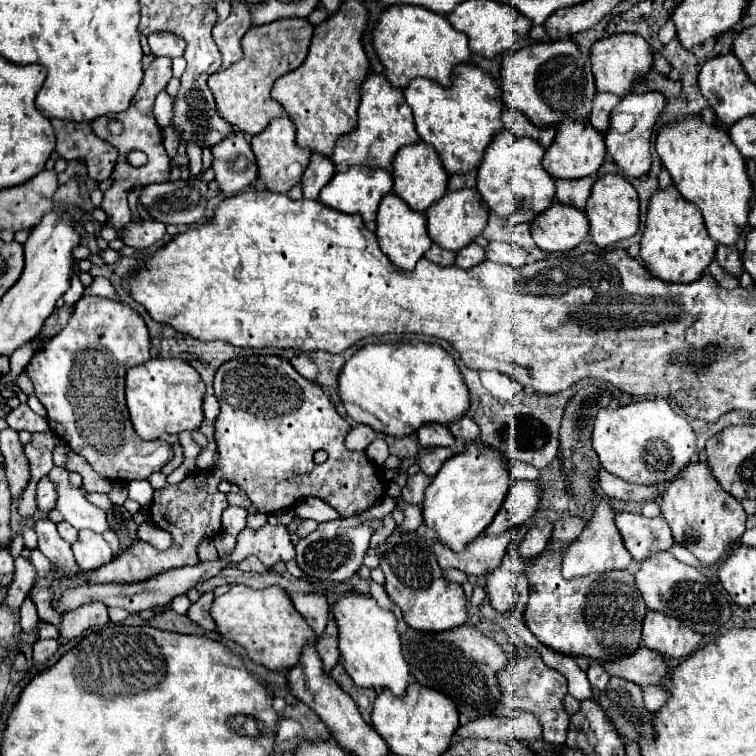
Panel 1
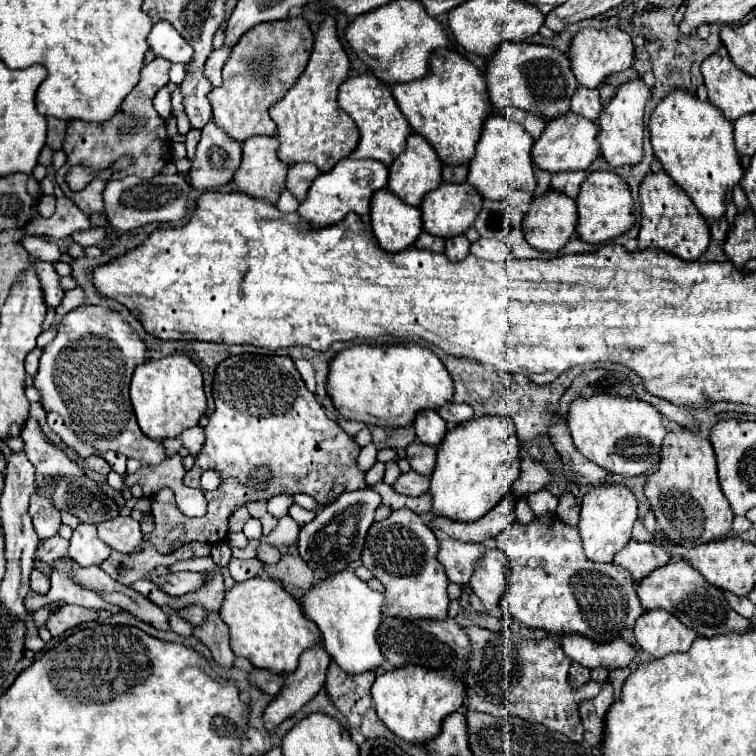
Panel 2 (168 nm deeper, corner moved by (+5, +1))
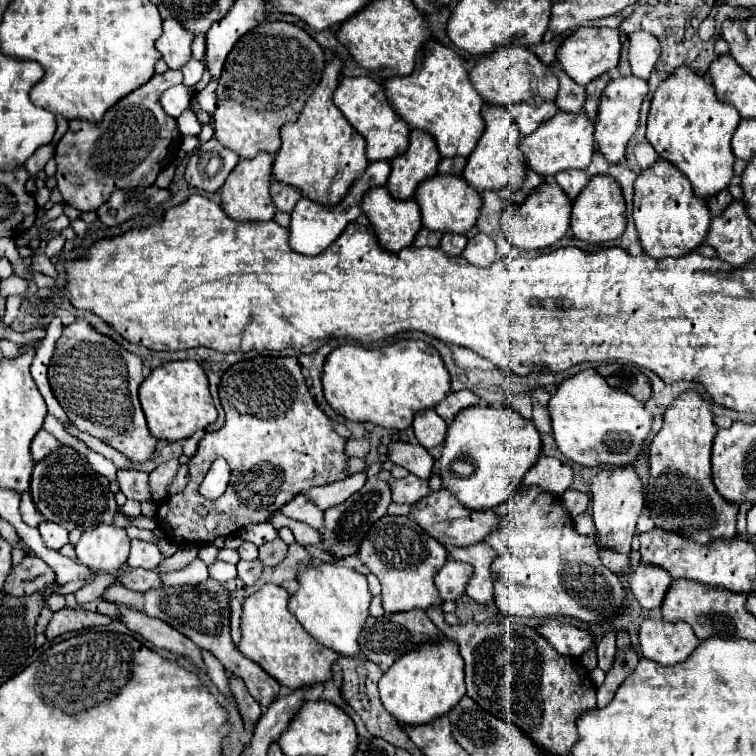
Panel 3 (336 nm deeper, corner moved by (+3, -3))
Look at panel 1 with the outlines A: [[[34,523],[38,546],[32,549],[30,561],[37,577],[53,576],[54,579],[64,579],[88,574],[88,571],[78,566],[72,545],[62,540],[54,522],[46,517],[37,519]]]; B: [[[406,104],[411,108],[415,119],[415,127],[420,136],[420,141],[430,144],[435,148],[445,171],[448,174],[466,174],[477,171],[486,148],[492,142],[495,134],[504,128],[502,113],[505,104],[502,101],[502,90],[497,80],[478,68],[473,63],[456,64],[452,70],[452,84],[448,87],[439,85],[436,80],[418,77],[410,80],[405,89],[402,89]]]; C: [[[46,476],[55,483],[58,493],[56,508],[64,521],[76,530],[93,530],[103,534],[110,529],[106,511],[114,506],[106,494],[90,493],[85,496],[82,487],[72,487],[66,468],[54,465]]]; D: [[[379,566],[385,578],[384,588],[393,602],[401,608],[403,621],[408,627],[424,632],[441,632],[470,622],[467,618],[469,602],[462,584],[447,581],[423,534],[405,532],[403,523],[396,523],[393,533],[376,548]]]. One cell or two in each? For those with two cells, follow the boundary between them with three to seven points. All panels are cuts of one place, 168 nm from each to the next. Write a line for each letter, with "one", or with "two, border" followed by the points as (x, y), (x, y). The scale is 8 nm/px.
A: two, border (36, 549), (51, 563), (53, 575)
B: one
C: two, border (85, 497), (95, 505), (105, 511)
D: one

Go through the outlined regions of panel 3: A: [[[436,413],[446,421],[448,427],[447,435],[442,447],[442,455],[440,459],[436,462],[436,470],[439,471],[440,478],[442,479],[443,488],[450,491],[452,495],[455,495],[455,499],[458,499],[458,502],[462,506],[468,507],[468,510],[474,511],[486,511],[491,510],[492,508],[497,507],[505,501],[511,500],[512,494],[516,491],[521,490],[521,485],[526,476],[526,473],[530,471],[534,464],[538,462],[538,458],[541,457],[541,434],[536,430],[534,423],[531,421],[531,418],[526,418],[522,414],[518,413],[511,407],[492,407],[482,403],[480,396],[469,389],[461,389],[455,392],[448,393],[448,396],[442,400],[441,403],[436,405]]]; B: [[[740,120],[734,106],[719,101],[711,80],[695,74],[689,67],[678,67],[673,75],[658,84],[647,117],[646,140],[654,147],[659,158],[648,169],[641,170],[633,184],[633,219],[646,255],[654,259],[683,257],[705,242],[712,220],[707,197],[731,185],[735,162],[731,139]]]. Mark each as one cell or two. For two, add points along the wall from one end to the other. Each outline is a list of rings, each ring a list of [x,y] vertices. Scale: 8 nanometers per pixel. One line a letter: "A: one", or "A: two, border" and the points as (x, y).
A: two, border (481, 403), (467, 406), (450, 422), (450, 425)
B: two, border (659, 158), (665, 158), (671, 162), (688, 179), (691, 189), (696, 194), (706, 198)

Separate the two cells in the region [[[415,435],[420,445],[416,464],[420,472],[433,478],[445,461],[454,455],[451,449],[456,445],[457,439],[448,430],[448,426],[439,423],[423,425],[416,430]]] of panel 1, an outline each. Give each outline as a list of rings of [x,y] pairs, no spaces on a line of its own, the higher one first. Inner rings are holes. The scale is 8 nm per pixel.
[[[429,423],[421,426],[415,433],[418,445],[422,448],[447,447],[452,449],[457,439],[448,430],[448,426],[439,423]]]
[[[447,447],[422,448],[416,456],[416,464],[418,464],[420,472],[433,478],[439,473],[441,466],[446,460],[449,460],[454,452]]]

